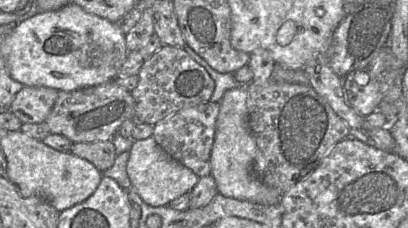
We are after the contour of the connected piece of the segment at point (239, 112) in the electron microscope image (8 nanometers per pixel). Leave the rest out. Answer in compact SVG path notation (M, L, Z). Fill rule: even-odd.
M240 86L226 91L219 101L220 111L216 120L214 142L210 154L211 176L215 180L220 195L271 206L280 203L283 194L263 184L253 172L257 146L247 123L247 99L247 86Z

